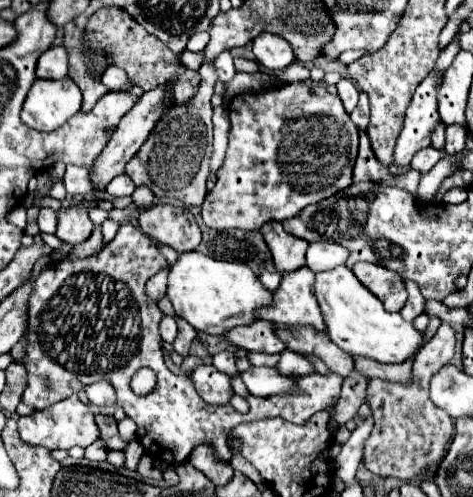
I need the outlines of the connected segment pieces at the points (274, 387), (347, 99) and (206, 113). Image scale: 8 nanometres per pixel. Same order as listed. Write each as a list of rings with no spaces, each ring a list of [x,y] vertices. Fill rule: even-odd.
[[[249,367],[241,379],[251,395],[269,397],[273,393],[287,393],[295,385],[295,377],[281,377],[273,367]]]
[[[341,79],[341,81],[337,83],[337,89],[339,89],[339,97],[341,97],[345,109],[347,109],[347,112],[350,114],[357,106],[360,89],[355,86],[353,81],[349,81],[349,79]]]
[[[205,63],[199,69],[201,81],[195,97],[187,105],[173,105],[155,125],[139,153],[127,163],[125,173],[137,187],[149,187],[155,197],[177,199],[187,205],[201,205],[207,189],[205,181],[209,175],[209,157],[213,143],[211,125],[211,95],[217,81],[213,63]],[[195,143],[195,145],[189,145]]]

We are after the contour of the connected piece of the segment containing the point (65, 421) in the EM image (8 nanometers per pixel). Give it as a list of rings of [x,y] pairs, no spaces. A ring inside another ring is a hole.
[[[71,395],[65,401],[59,401],[51,407],[45,407],[43,411],[35,411],[27,417],[19,417],[19,435],[29,445],[41,445],[49,451],[53,449],[71,449],[75,445],[89,447],[93,441],[99,439],[99,427],[93,419],[91,409],[79,401],[77,395]]]

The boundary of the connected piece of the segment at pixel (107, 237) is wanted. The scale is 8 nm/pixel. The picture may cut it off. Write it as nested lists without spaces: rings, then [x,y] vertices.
[[[107,219],[107,221],[103,221],[101,229],[103,229],[103,246],[101,250],[103,250],[109,241],[113,241],[113,239],[115,239],[115,233],[117,233],[117,229],[119,229],[119,223],[117,223],[117,221]]]

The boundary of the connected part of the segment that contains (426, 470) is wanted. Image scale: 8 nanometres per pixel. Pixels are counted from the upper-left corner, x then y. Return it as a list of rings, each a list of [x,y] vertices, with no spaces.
[[[443,323],[427,345],[415,355],[409,383],[395,383],[383,379],[371,379],[367,387],[367,403],[373,411],[373,431],[363,449],[365,467],[381,477],[397,477],[401,481],[433,479],[435,467],[447,453],[447,445],[453,437],[451,417],[429,401],[429,381],[443,365],[453,359],[455,333]]]

